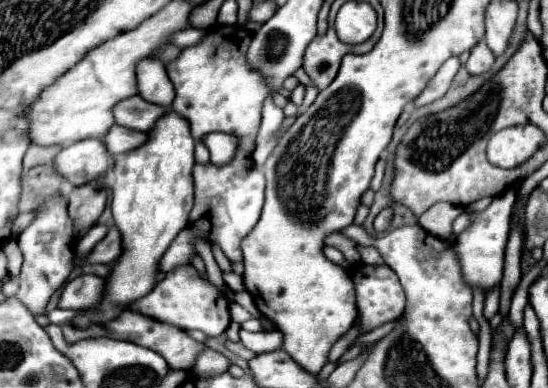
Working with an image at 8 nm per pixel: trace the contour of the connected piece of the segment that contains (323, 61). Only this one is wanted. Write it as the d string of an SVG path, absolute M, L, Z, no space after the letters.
M328 27L328 33L322 37L316 35L304 53L304 71L312 79L314 87L318 91L326 89L338 73L340 59L352 51L360 51L360 53L370 51L374 47L374 43L378 41L378 35L380 35L380 31L376 31L368 41L364 41L360 45L342 43L338 39L338 35L334 33L334 27Z

